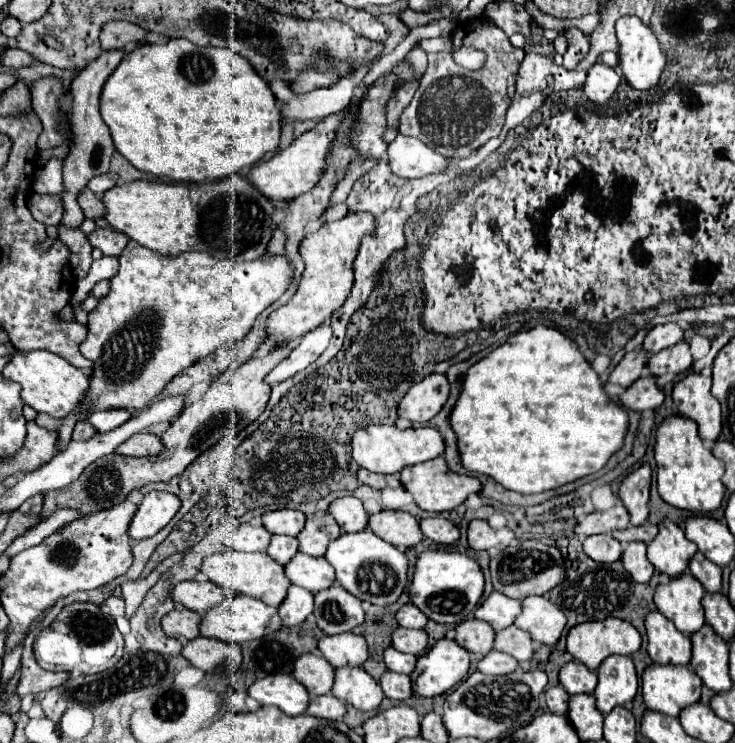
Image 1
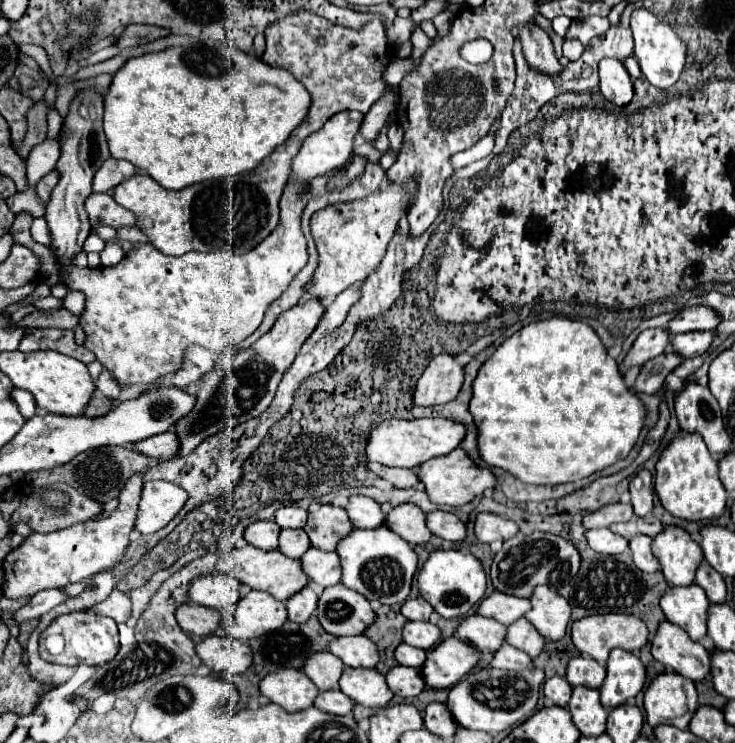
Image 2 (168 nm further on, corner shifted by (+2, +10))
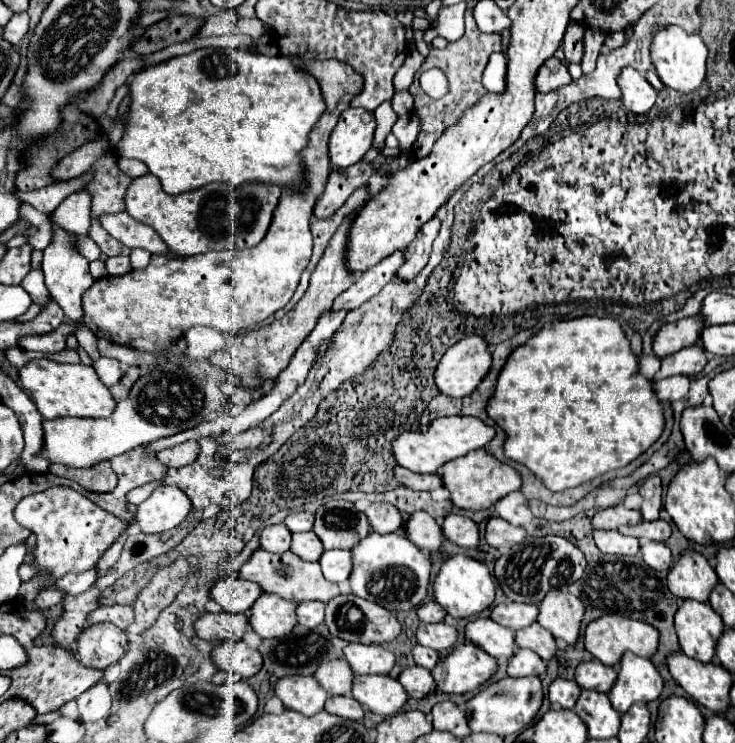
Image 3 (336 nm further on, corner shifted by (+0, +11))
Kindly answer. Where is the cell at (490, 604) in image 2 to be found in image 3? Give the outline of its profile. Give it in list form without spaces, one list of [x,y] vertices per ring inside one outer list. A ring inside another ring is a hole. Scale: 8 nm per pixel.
[[[506,601],[492,609],[492,619],[514,631],[532,625],[536,621],[536,617],[538,617],[536,605],[520,605],[520,603]]]

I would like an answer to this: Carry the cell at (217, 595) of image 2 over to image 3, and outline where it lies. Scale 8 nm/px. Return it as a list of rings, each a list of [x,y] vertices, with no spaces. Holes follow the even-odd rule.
[[[240,577],[220,579],[210,591],[210,597],[228,613],[248,613],[260,595],[262,589],[258,583]]]

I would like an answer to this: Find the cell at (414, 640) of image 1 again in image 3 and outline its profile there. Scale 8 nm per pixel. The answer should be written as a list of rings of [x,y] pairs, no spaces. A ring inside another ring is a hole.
[[[422,623],[416,633],[416,639],[424,647],[432,647],[436,651],[448,651],[456,645],[458,631],[446,623],[432,623],[432,625]]]

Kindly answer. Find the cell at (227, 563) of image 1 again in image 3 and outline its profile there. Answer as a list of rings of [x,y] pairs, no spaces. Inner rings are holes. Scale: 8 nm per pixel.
[[[258,549],[250,557],[250,561],[240,569],[240,577],[248,579],[248,581],[258,581],[258,585],[266,593],[276,593],[282,599],[296,601],[296,603],[300,603],[300,601],[322,601],[322,603],[328,603],[330,599],[340,595],[338,585],[330,583],[330,581],[326,581],[322,577],[322,571],[320,571],[318,563],[304,561],[298,555],[294,555],[292,551],[274,555],[274,553],[268,553],[264,549]]]

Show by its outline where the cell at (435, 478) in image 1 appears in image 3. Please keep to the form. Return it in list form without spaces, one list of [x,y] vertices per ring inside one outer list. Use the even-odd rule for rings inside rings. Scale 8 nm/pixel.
[[[484,449],[472,451],[464,457],[458,457],[456,461],[450,461],[448,465],[442,467],[442,481],[444,487],[452,493],[452,503],[464,511],[482,511],[482,509],[490,509],[494,507],[496,501],[500,501],[502,497],[506,497],[512,491],[518,491],[522,487],[522,479],[520,473],[498,461],[494,455],[490,455]]]

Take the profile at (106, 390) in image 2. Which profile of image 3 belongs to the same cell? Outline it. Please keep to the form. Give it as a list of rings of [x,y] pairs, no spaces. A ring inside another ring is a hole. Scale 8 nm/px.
[[[100,357],[98,361],[94,361],[94,369],[98,373],[98,377],[102,379],[102,383],[106,387],[116,385],[122,379],[122,369],[120,369],[120,361],[110,359],[110,357]]]

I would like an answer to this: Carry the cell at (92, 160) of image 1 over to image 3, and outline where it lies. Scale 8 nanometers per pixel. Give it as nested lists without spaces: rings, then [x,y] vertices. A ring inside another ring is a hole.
[[[54,225],[54,239],[52,239],[50,247],[44,251],[42,271],[44,271],[46,287],[48,287],[50,295],[52,295],[52,299],[62,307],[66,319],[74,321],[74,323],[80,323],[82,317],[84,317],[82,295],[84,295],[86,289],[92,287],[94,279],[92,279],[92,275],[88,271],[88,261],[82,255],[78,255],[78,251],[74,249],[74,235],[72,233],[66,233],[64,229]]]

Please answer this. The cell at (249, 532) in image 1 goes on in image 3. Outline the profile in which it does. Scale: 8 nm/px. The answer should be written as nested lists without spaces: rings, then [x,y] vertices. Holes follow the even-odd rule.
[[[272,525],[266,527],[260,535],[260,545],[270,553],[286,553],[290,549],[292,533],[286,525]]]

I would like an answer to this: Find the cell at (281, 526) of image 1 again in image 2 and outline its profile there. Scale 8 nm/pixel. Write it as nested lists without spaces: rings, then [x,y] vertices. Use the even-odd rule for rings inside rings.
[[[282,506],[282,508],[276,510],[274,522],[280,528],[304,528],[306,516],[308,516],[308,512],[304,508],[298,508],[298,506]]]

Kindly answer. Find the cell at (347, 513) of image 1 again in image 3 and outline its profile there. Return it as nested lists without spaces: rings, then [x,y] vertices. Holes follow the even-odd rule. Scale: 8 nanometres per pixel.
[[[372,503],[366,509],[366,517],[370,521],[372,531],[380,535],[396,533],[404,527],[404,515],[390,503]]]

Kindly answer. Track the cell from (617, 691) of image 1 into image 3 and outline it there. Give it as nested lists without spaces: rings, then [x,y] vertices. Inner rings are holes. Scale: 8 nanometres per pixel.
[[[626,653],[618,665],[618,679],[612,687],[610,701],[618,713],[626,713],[634,703],[648,703],[660,697],[664,681],[650,659]]]

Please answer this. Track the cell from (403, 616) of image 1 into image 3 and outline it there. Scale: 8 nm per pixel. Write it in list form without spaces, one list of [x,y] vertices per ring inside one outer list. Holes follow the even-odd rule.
[[[430,601],[430,603],[422,605],[422,607],[418,607],[416,613],[418,613],[420,621],[424,621],[424,623],[440,623],[446,617],[446,611],[436,601]]]

